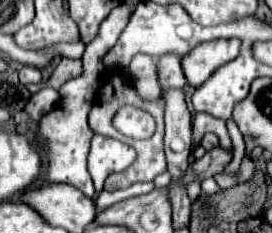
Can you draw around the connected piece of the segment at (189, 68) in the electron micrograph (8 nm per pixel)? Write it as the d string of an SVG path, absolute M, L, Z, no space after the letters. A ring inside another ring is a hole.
M214 39L196 45L182 57L182 71L190 87L200 87L220 65L238 57L240 39Z

